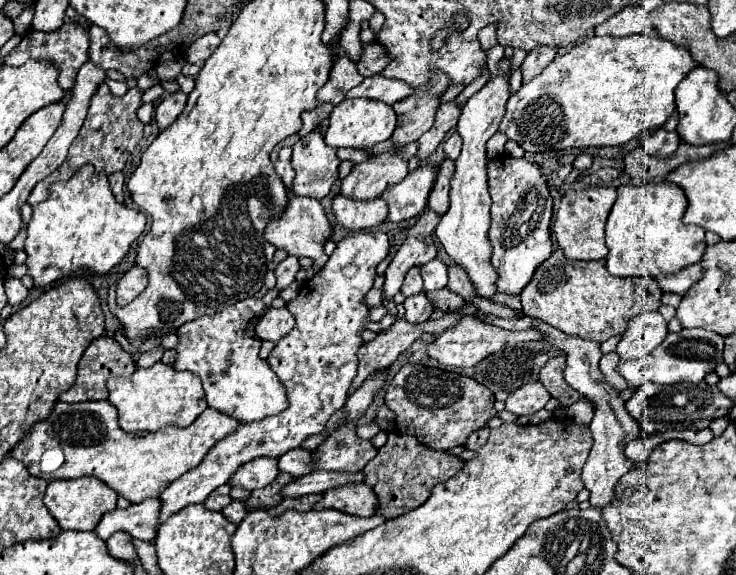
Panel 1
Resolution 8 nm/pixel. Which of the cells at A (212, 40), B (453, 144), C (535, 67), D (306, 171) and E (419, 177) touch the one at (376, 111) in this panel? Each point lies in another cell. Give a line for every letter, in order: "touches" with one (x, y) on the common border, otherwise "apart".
A: apart
B: apart
C: apart
D: touches (327, 143)
E: apart

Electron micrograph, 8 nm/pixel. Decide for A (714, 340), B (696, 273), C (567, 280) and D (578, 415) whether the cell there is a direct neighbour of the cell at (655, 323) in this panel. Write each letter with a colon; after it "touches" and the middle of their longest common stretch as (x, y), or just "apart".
A: touches (648, 353)
B: apart
C: touches (635, 316)
D: apart

